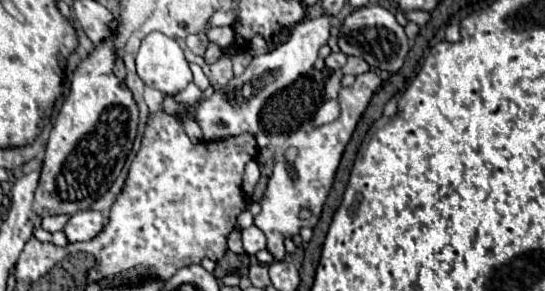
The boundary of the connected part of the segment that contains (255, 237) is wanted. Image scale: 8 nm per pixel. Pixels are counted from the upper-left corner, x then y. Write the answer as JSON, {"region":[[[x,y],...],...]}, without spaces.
{"region":[[[257,226],[245,228],[245,230],[241,230],[241,234],[243,234],[243,246],[245,246],[247,254],[257,254],[259,250],[263,250],[267,246],[267,238]]]}

